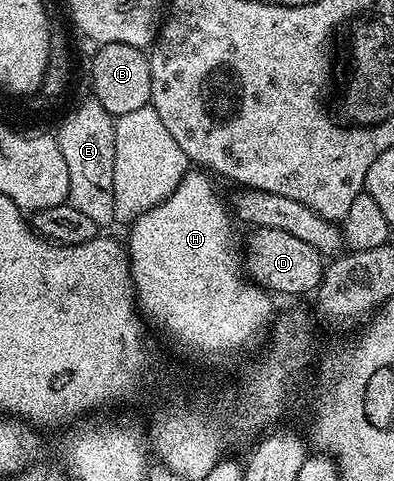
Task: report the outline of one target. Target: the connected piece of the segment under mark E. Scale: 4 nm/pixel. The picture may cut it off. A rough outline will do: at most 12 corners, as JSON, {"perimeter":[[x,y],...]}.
{"perimeter":[[90,97],[62,126],[69,203],[115,222],[115,116]]}

